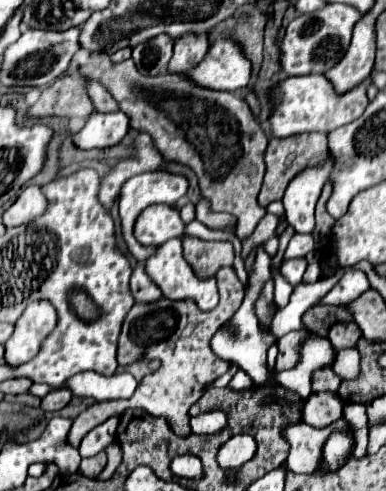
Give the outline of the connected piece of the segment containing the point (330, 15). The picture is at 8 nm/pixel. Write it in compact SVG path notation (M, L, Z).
M330 3L320 11L298 15L294 21L290 21L280 41L280 69L286 75L326 73L344 57L352 41L354 25L360 19L362 15L352 5L344 5L344 3Z

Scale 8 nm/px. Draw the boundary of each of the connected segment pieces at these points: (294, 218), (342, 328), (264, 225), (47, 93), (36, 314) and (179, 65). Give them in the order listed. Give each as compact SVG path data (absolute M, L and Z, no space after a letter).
M328 151L320 165L302 169L288 183L282 201L284 201L286 221L296 229L296 233L314 231L314 207L322 193L322 187L330 181L332 171L334 171L334 157Z
M332 323L332 327L328 329L328 339L332 341L332 345L336 349L346 349L346 347L356 347L356 343L360 341L360 327L356 323Z
M266 213L266 215L262 217L262 221L258 223L258 227L254 229L254 233L252 233L248 239L242 241L242 257L246 259L248 253L250 253L254 247L258 247L260 243L276 237L278 227L280 227L280 217Z
M62 75L52 85L48 85L40 99L30 107L30 115L46 117L90 117L94 113L94 105L90 95L86 93L86 79L76 75Z
M44 299L32 301L16 321L12 337L6 341L8 365L22 365L34 359L40 353L42 341L56 329L56 325L56 309Z
M208 35L206 37L182 37L174 43L174 55L168 65L168 73L186 73L194 69L202 57L208 53Z

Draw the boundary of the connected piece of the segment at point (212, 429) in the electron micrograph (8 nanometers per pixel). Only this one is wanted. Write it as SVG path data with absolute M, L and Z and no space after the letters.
M210 411L200 413L192 417L192 433L218 433L226 423L226 417L222 411Z

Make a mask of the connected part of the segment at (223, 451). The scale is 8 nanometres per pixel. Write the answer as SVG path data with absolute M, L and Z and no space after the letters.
M234 435L230 437L218 451L218 463L222 469L238 469L248 463L256 453L256 441L250 435Z

